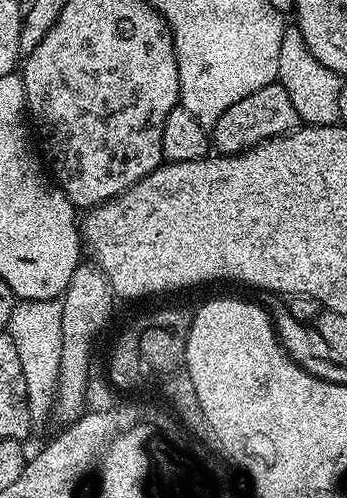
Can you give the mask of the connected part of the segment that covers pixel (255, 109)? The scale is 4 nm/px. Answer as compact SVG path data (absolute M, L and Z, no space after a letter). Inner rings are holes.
M276 80L265 84L265 88L257 88L257 92L249 92L245 100L237 100L237 104L225 108L225 112L221 112L221 120L210 127L210 145L219 156L243 154L265 140L282 138L284 134L298 130L300 125L297 108L293 108L293 100L289 100L289 92L285 92L283 85Z

